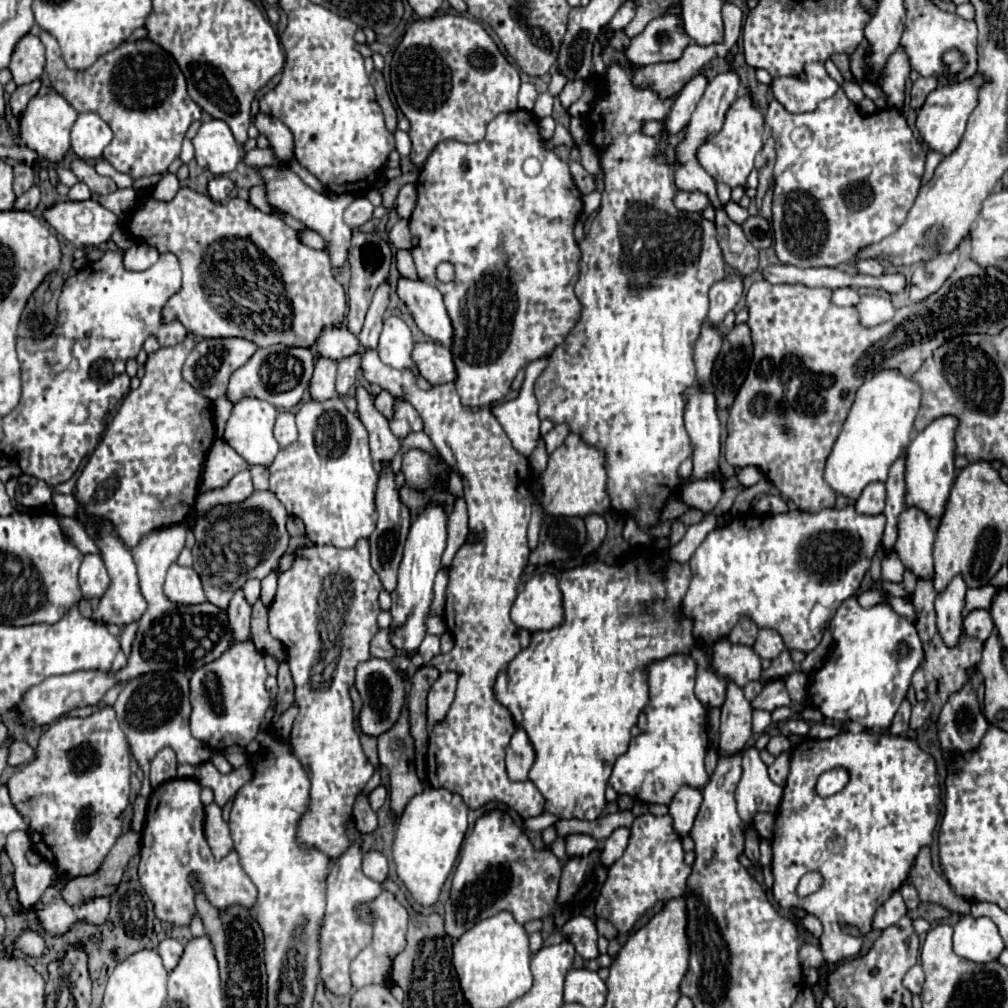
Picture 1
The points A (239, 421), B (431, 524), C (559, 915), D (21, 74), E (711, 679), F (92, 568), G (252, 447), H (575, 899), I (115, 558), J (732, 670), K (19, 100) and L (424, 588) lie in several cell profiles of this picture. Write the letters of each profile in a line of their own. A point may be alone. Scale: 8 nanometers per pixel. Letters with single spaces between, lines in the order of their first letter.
A G
B L
C H
D
E
F
I
J
K

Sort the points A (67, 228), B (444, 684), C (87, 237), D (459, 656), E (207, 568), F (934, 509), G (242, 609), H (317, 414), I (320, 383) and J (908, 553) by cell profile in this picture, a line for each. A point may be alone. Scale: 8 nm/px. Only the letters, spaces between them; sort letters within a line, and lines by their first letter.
A C
B
D
E
F
G
H
I
J

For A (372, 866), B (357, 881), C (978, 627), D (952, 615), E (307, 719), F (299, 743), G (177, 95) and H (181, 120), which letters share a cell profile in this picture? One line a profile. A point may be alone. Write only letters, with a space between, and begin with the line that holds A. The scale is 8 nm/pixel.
A
B
C
D
E F
G H

